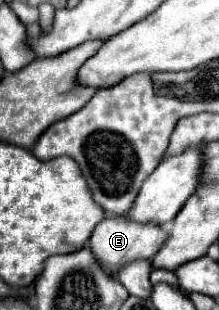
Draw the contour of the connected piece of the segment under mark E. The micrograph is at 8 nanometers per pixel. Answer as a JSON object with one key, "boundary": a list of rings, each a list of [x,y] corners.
{"boundary":[[[107,217],[95,227],[87,245],[93,251],[97,263],[101,263],[101,267],[109,275],[115,277],[119,273],[119,269],[125,267],[127,263],[131,263],[135,259],[151,259],[159,251],[161,243],[165,241],[165,235],[167,235],[165,229],[157,227],[157,225],[139,225],[125,217]]]}

